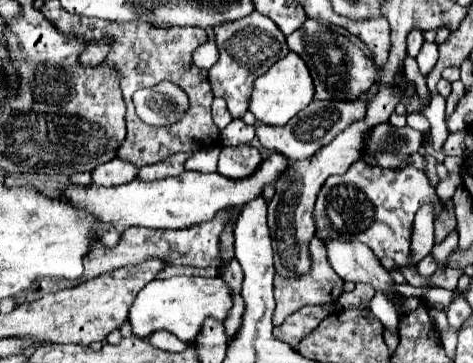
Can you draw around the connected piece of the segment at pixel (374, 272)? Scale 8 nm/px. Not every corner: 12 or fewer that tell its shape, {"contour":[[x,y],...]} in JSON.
{"contour":[[325,239],[333,271],[343,281],[371,283],[391,297],[389,271],[359,241]]}

